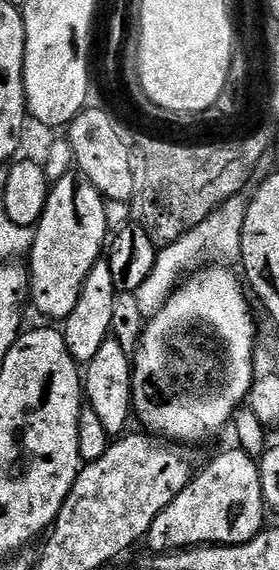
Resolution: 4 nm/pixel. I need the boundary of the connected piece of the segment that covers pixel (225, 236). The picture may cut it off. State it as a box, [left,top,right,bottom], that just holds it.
[134,193,249,321]

